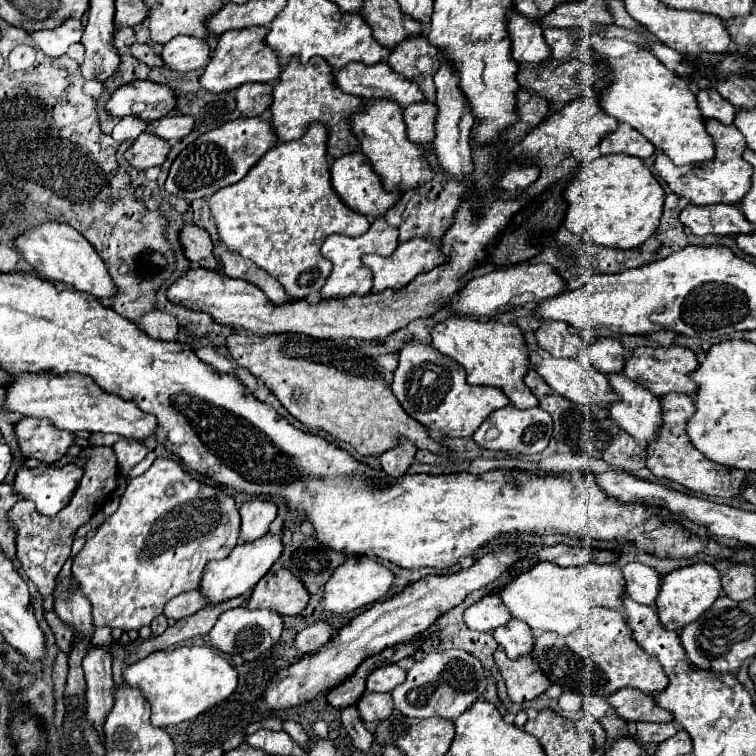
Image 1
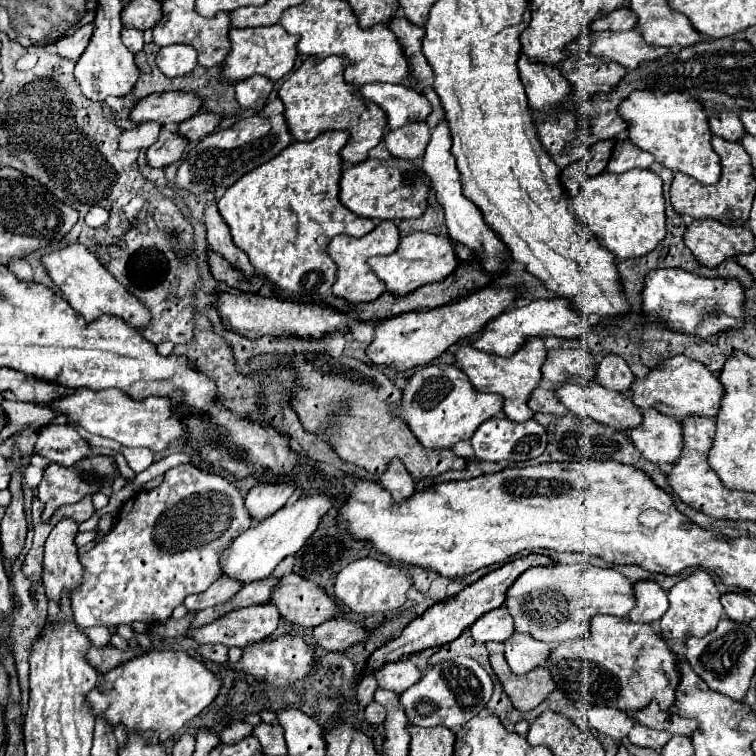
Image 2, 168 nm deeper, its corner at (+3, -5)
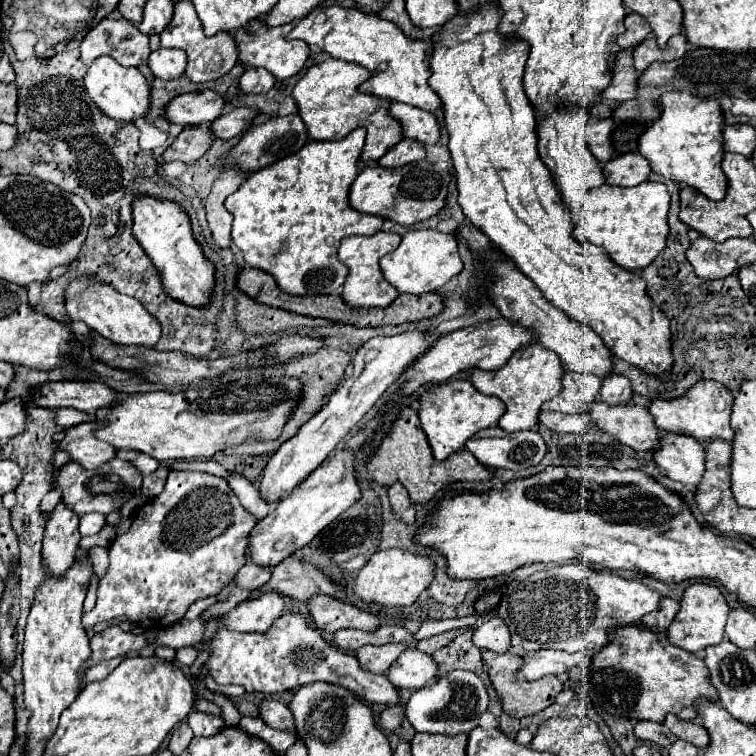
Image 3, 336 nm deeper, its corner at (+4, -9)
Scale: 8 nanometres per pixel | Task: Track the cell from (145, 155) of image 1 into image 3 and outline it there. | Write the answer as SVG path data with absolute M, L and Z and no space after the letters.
M199 124L199 126L187 126L177 138L175 142L165 150L165 154L161 156L163 162L173 162L173 160L181 160L187 164L197 162L213 144L215 136L211 134L209 124Z

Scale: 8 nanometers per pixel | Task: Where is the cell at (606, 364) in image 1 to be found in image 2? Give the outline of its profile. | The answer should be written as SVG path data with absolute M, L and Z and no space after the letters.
M606 354L596 370L596 380L600 386L616 392L624 392L630 388L634 374L630 372L630 366L624 358L618 354Z

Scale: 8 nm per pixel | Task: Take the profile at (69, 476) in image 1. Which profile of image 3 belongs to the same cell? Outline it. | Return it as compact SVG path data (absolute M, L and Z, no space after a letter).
M113 458L111 462L95 468L95 470L87 470L83 466L79 466L77 462L69 462L63 468L57 470L55 474L55 488L61 488L63 500L65 504L75 510L79 516L87 514L87 512L99 512L99 514L109 514L117 508L121 508L129 498L133 498L137 494L137 490L141 488L143 476L141 472L127 460L121 458Z

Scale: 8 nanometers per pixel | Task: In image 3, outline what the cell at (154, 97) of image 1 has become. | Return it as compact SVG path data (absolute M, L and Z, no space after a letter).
M213 90L181 94L167 106L167 120L183 126L197 126L203 122L213 122L223 114L225 98Z

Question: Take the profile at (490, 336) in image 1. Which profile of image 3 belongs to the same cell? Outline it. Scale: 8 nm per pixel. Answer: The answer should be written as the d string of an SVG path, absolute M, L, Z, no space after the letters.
M531 342L525 348L519 348L501 370L495 372L483 372L483 370L473 370L471 374L471 384L483 392L497 396L505 402L507 412L499 420L499 428L505 432L517 432L517 430L535 430L537 428L537 416L541 410L541 404L555 398L561 390L561 376L563 376L563 366L561 360L555 352L537 346Z

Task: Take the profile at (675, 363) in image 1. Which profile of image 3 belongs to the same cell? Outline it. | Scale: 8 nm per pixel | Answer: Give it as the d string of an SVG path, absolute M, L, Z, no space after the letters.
M699 382L695 384L685 396L673 398L673 400L653 400L649 406L649 412L655 418L655 424L663 432L673 432L673 434L685 434L693 436L699 442L713 440L713 438L723 438L727 442L733 440L733 430L729 426L729 416L731 416L731 406L733 406L733 396L731 392L719 384L719 382Z

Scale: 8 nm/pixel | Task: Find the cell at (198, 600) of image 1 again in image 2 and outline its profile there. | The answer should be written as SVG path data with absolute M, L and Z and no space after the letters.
M222 576L208 590L204 590L200 594L190 594L188 598L184 598L184 606L186 606L188 612L198 612L198 610L212 608L216 604L222 604L222 602L230 600L240 590L240 586L242 586L240 582Z

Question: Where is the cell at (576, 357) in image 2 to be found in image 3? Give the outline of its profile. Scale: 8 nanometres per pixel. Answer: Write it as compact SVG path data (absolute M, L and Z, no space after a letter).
M567 370L563 374L563 390L559 396L543 404L543 412L561 412L561 414L585 414L595 402L601 388L597 376L579 374Z

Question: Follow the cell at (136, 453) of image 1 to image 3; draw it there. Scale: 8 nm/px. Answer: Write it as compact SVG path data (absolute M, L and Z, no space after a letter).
M139 454L139 458L137 458L137 460L133 460L133 464L139 468L139 472L141 472L143 476L147 476L147 474L155 472L155 470L157 470L157 466L159 466L159 462L157 462L155 458L147 456L147 454Z

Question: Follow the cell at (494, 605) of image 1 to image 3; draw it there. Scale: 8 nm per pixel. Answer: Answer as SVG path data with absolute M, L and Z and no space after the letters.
M495 616L475 630L473 644L477 648L485 648L485 650L503 654L511 646L511 636L509 636L509 630L507 630L505 622L499 616Z

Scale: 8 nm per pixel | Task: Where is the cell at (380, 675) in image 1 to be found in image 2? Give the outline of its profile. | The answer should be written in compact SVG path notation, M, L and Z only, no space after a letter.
M398 660L398 662L390 662L384 668L380 668L376 672L376 682L378 688L382 690L392 690L396 694L402 694L406 688L410 688L422 674L418 672L418 668L410 662L410 660Z

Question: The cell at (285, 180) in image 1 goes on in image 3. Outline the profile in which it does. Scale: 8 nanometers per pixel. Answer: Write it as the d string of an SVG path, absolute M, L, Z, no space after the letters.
M359 126L351 130L341 140L313 140L307 142L297 154L283 158L263 170L251 174L237 192L227 196L225 208L233 214L231 240L241 250L245 262L253 268L269 272L275 276L281 290L287 294L333 294L345 284L347 268L337 258L337 248L341 238L363 234L373 236L381 230L383 218L361 214L349 204L349 188L359 174L359 158L365 144L365 128Z

